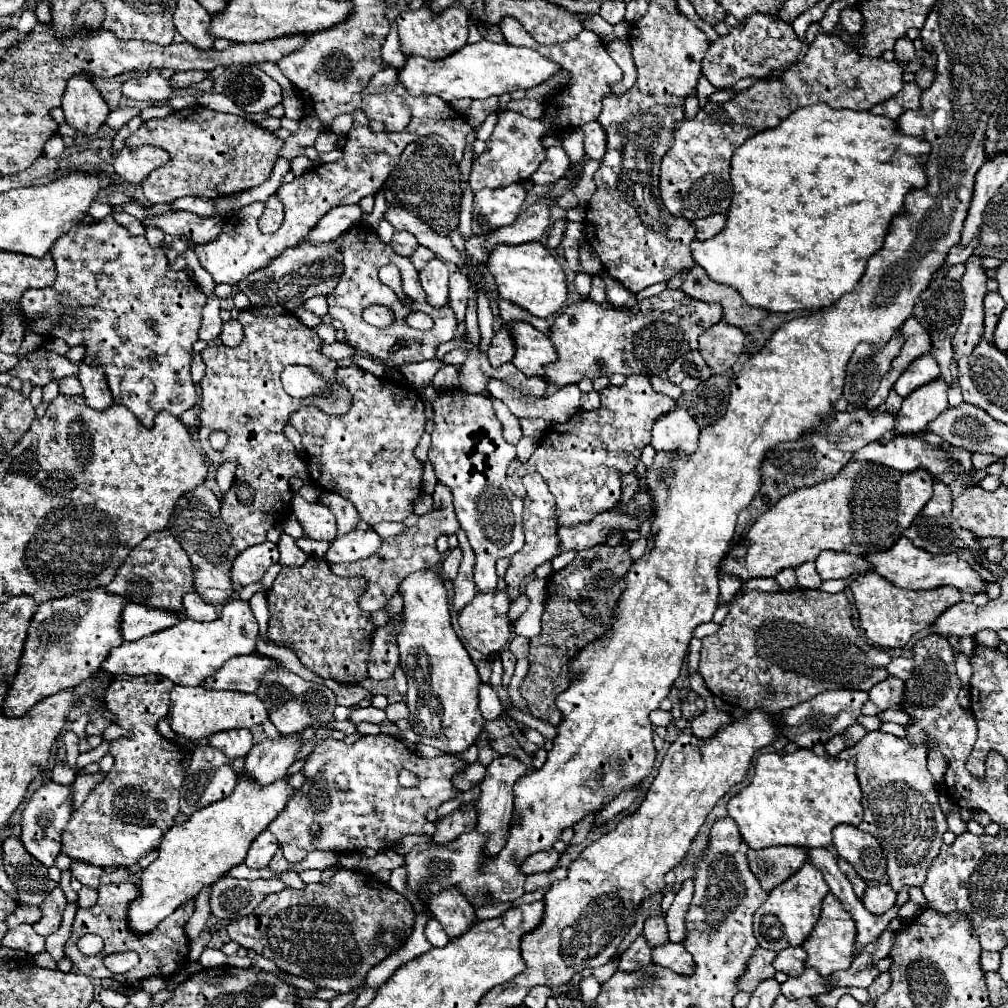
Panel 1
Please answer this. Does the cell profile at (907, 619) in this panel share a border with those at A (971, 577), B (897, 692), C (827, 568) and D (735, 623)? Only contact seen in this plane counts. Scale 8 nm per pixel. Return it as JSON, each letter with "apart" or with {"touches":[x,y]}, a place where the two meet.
{"A":{"touches":[915,589]},"B":"apart","C":{"touches":[864,572]},"D":{"touches":[873,644]}}

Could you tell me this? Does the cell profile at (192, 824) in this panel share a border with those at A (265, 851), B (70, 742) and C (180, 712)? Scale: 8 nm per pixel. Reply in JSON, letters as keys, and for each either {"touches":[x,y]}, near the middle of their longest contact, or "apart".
{"A":{"touches":[252,842]},"B":"apart","C":"apart"}

